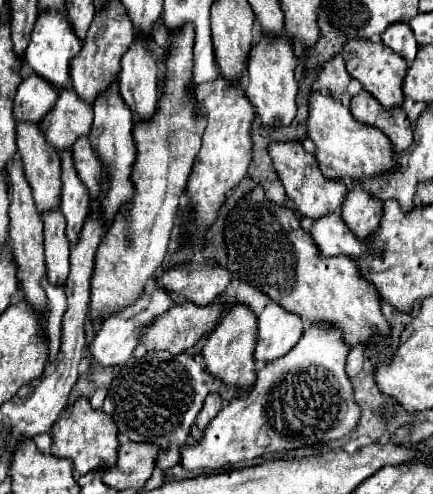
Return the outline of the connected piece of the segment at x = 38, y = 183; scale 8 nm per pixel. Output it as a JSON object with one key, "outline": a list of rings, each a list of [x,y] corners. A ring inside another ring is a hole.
{"outline":[[[18,125],[16,137],[18,137],[18,153],[24,163],[24,175],[30,183],[38,213],[44,215],[52,209],[58,209],[60,207],[60,189],[62,189],[60,155],[54,153],[54,149],[50,149],[50,145],[46,145],[46,141],[42,141],[42,133],[38,133],[38,125]]]}

